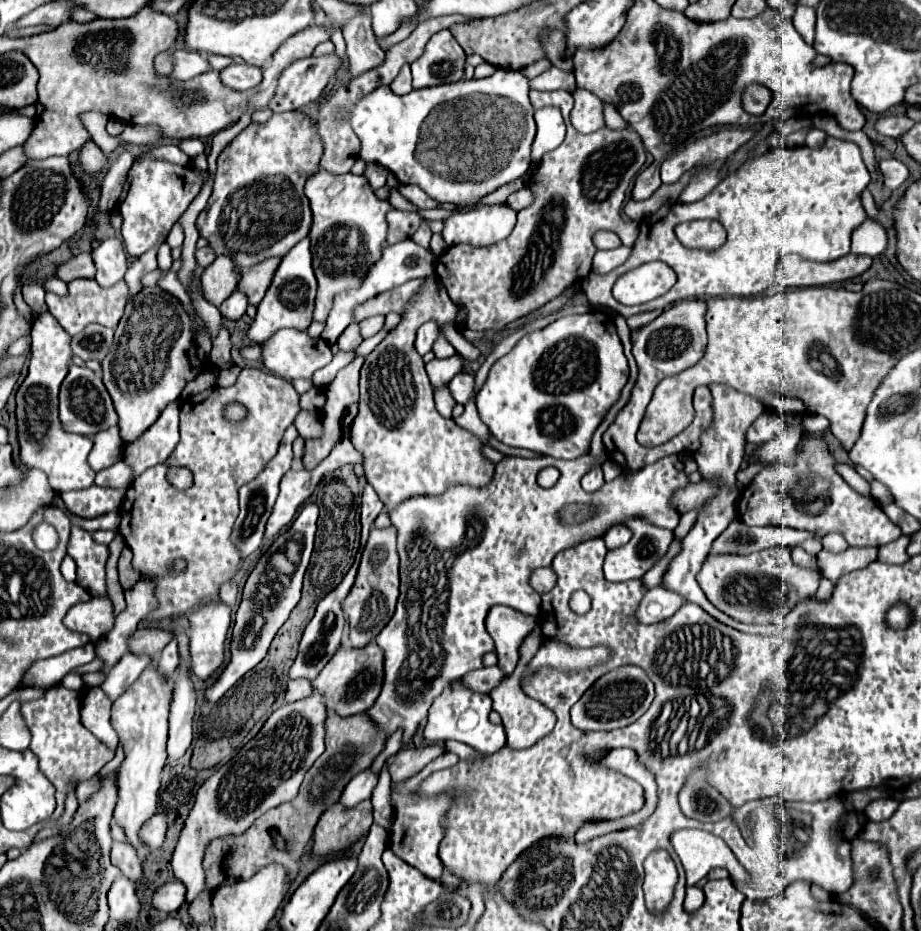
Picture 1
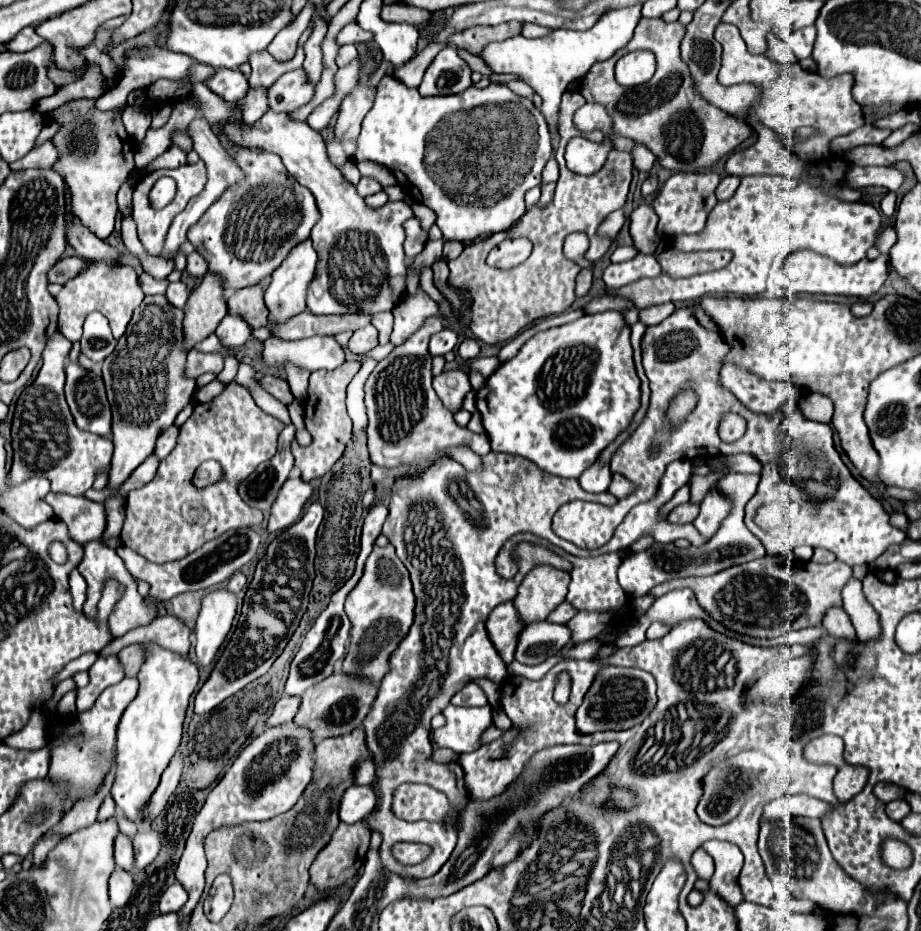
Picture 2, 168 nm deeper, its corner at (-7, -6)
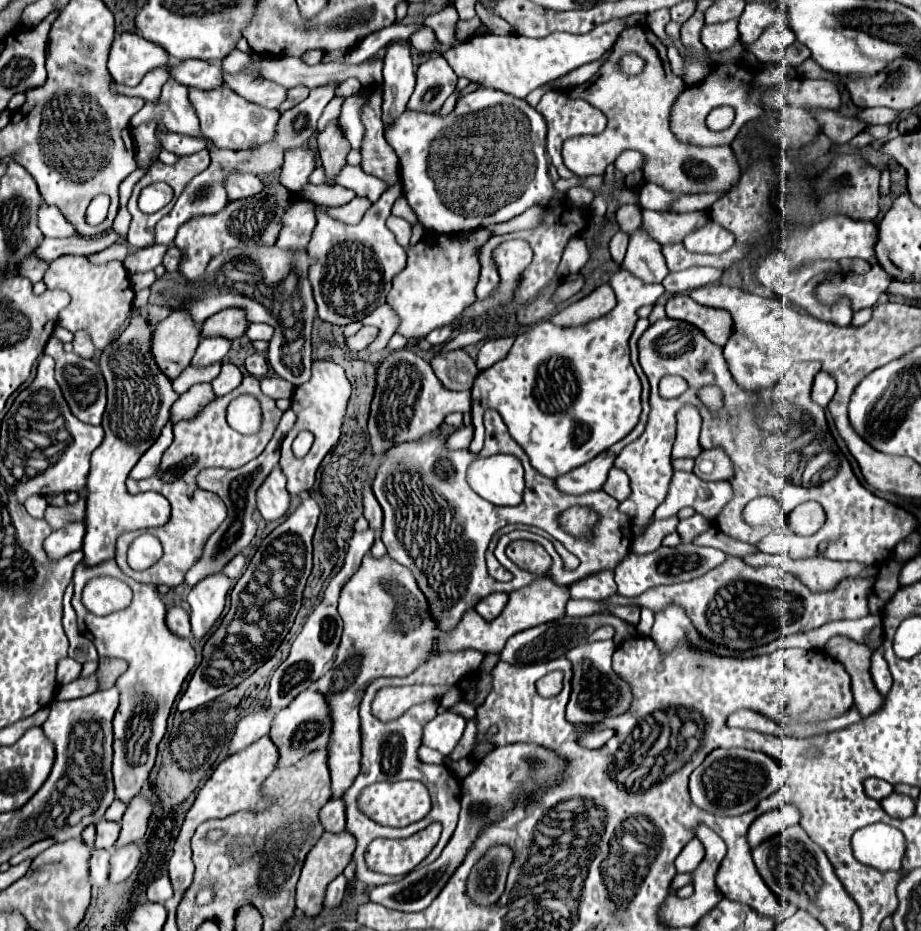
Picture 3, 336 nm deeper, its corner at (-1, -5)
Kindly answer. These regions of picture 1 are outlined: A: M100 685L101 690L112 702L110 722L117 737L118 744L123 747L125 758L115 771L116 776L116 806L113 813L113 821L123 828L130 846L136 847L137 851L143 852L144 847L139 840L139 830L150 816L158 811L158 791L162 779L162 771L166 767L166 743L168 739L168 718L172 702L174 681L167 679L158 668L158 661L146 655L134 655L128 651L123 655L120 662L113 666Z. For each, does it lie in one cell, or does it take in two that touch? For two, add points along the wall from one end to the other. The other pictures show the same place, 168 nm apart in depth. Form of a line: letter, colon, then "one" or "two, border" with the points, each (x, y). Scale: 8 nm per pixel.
A: two, border (152, 659), (135, 681), (112, 703)

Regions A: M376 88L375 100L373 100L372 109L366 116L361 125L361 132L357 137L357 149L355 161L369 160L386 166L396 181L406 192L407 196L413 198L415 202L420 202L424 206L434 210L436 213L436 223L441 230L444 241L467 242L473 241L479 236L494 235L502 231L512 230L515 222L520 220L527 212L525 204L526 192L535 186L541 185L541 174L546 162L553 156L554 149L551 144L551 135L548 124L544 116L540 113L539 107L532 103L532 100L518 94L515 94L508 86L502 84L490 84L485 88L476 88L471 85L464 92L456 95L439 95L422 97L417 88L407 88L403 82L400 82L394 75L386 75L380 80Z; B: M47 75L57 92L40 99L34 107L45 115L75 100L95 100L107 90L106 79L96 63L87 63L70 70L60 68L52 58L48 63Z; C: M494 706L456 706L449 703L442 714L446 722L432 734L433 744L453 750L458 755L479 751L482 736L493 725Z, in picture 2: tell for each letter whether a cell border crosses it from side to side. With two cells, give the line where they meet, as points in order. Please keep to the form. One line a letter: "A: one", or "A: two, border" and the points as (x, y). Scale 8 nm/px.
A: one
B: two, border (87, 64), (86, 70), (78, 79), (57, 89)
C: one

